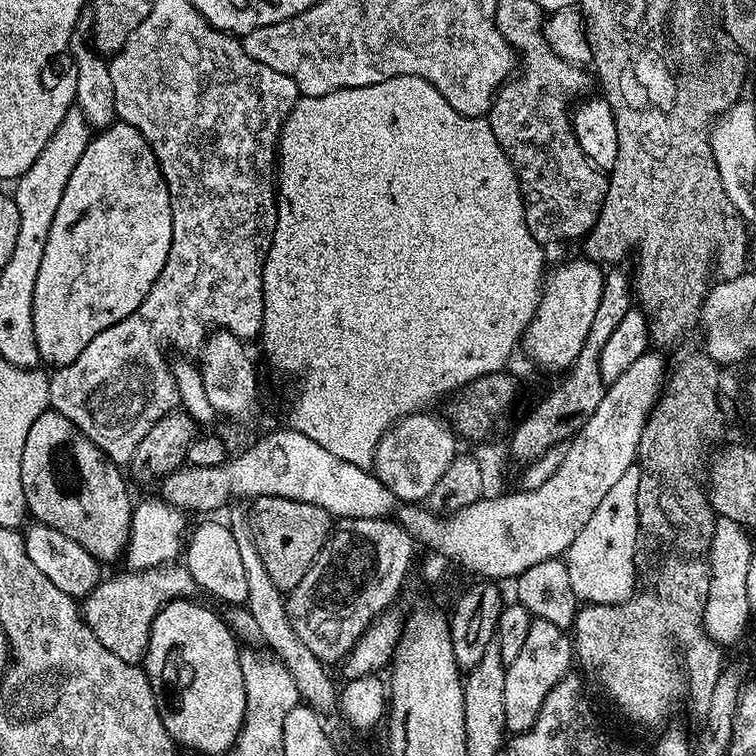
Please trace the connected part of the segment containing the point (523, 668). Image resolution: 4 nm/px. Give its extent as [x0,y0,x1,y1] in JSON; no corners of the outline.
[503,619,574,733]

